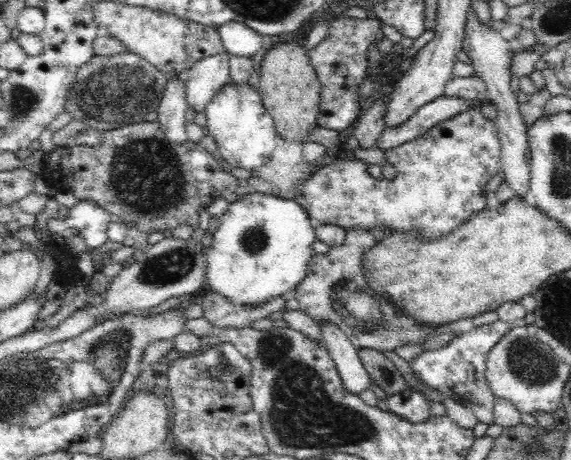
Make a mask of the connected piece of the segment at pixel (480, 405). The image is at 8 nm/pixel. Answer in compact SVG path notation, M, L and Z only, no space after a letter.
M500 319L491 324L474 326L444 346L422 351L409 362L409 366L422 384L442 392L444 397L452 398L466 409L472 410L478 422L492 425L496 396L486 383L484 362L486 362L486 354L507 332L512 330L512 327L514 324Z

